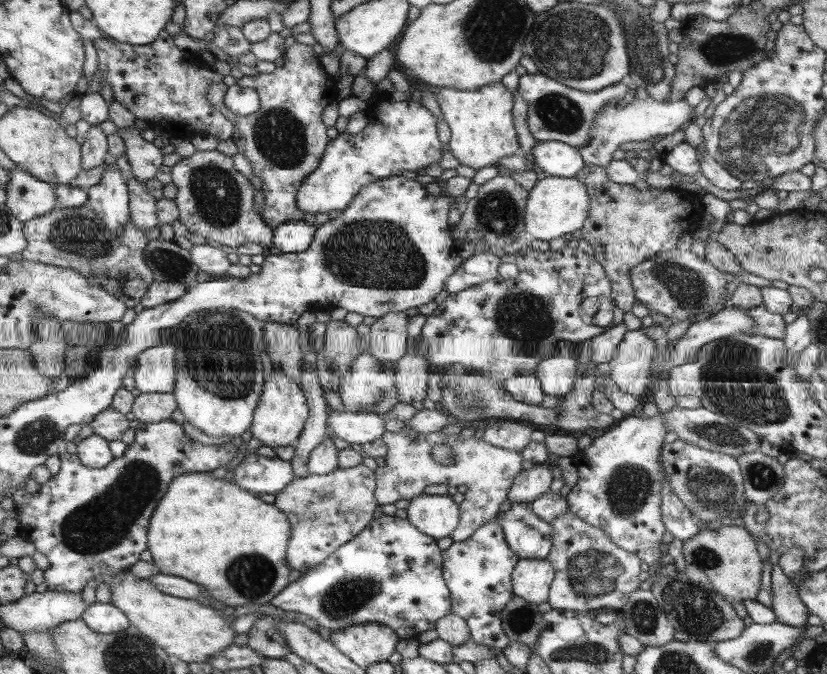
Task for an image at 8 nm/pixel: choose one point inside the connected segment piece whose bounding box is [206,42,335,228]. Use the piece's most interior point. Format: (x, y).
(284, 140)

